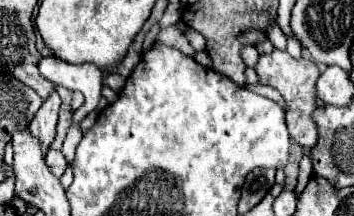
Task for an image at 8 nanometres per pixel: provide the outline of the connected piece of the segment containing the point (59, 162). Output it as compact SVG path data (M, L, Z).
M49 148L45 160L47 160L47 166L51 168L51 172L53 172L57 178L61 178L63 172L65 172L65 168L67 168L67 160L65 160L63 152L61 152L61 150L53 150L53 148Z

